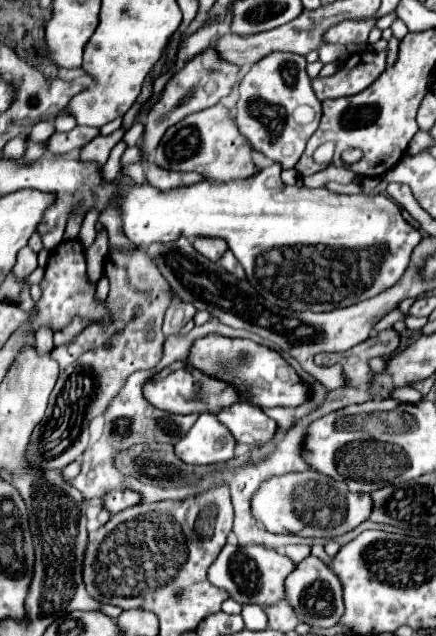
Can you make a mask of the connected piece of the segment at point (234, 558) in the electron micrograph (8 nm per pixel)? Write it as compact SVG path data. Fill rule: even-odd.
M224 545L218 559L212 563L208 571L210 583L230 591L230 597L240 605L256 603L256 605L270 605L284 597L282 581L294 569L294 563L286 557L276 553L274 549L266 549L260 545Z

